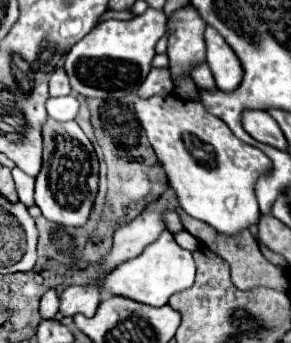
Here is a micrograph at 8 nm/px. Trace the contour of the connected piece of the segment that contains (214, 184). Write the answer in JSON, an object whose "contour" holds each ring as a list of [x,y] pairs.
{"contour":[[[176,95],[138,99],[134,97],[136,115],[166,169],[180,207],[194,219],[208,223],[218,233],[234,237],[260,221],[258,199],[254,193],[260,175],[270,173],[270,159],[242,143],[230,127],[216,115],[208,113],[200,101],[184,101]]]}

